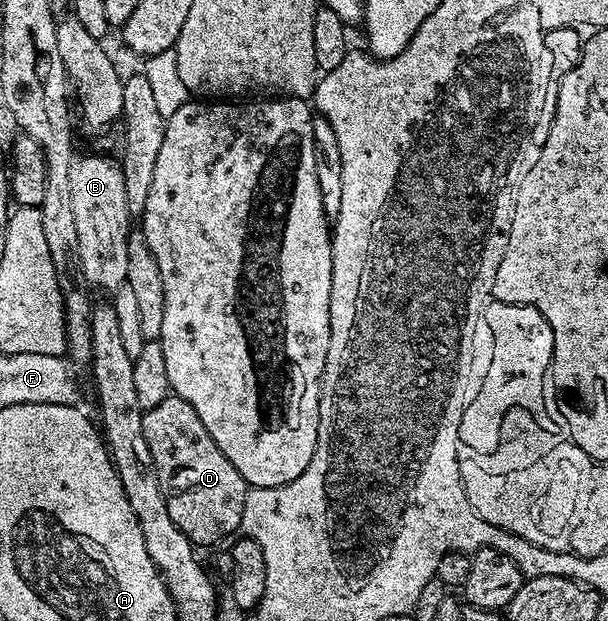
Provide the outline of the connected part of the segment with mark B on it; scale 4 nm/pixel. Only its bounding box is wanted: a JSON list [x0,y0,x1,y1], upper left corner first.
[69,152,133,292]

